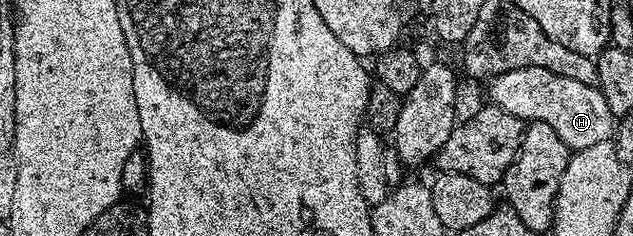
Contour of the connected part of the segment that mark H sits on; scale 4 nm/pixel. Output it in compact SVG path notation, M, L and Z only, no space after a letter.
M525 66L521 70L509 70L500 76L490 77L490 84L490 103L521 121L540 120L545 122L545 126L553 126L557 138L561 138L571 152L580 152L589 146L597 146L597 142L611 140L617 127L617 117L609 110L605 94L601 94L596 85L573 82L573 78L553 74L553 70Z

